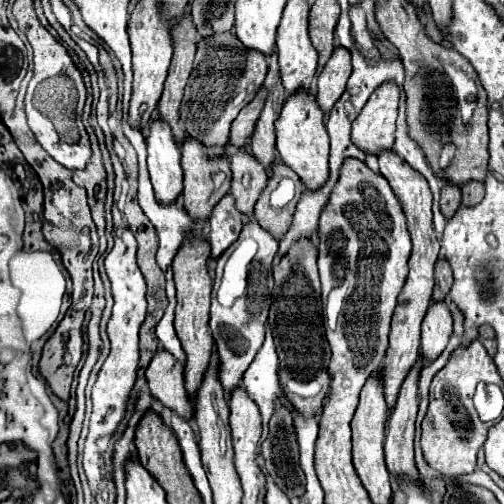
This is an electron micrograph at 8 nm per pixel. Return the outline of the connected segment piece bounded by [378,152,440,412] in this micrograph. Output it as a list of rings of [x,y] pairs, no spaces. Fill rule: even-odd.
[[[382,152],[382,156],[378,156],[378,164],[380,164],[380,172],[382,176],[388,180],[390,188],[394,190],[394,194],[398,196],[402,210],[406,214],[406,222],[408,222],[408,232],[412,238],[412,256],[410,256],[410,274],[406,278],[406,284],[398,296],[398,306],[392,318],[392,330],[390,330],[390,346],[384,358],[384,364],[380,368],[380,376],[384,382],[384,398],[388,404],[388,410],[394,410],[396,398],[398,398],[398,390],[404,382],[404,378],[408,376],[410,368],[414,366],[414,362],[418,360],[418,352],[420,352],[420,324],[426,316],[426,310],[432,302],[432,286],[434,286],[434,264],[438,260],[438,250],[440,250],[440,242],[436,238],[434,226],[432,226],[432,192],[426,184],[426,180],[414,172],[402,158],[398,158],[394,152]]]

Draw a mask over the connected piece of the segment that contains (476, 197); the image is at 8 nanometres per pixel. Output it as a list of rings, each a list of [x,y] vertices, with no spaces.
[[[468,182],[462,186],[462,206],[476,206],[484,198],[482,182]]]

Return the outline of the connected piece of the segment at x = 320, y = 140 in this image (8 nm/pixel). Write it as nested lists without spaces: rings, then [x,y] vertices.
[[[298,90],[286,100],[280,120],[276,122],[276,136],[280,160],[298,174],[306,190],[320,190],[328,182],[328,132],[324,126],[324,112],[320,112],[316,98],[310,92]]]

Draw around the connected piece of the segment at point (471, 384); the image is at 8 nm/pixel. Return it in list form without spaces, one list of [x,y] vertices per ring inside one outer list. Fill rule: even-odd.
[[[478,340],[470,344],[470,348],[458,348],[452,354],[450,362],[432,380],[430,408],[422,426],[422,450],[428,464],[444,476],[462,476],[472,472],[476,468],[476,454],[486,440],[488,428],[498,422],[482,422],[476,414],[472,396],[480,382],[502,386],[502,378],[498,376],[494,360]]]

